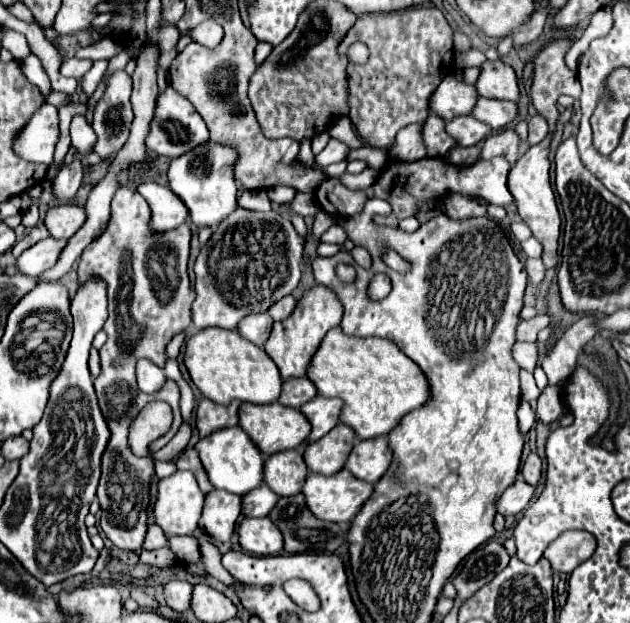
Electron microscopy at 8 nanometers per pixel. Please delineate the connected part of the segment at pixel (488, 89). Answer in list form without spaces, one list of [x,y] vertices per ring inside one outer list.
[[[486,60],[480,66],[480,76],[476,80],[476,90],[480,96],[486,98],[500,98],[500,100],[518,100],[518,80],[514,70],[504,64],[502,60]]]

